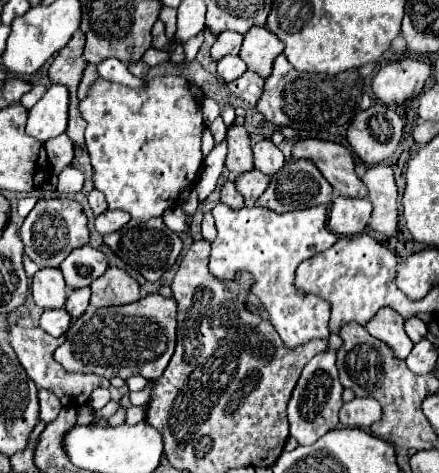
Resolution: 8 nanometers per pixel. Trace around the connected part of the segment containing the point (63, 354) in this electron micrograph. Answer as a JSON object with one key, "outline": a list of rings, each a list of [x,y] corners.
{"outline":[[[152,293],[130,305],[88,309],[80,317],[80,321],[72,327],[68,341],[56,349],[56,355],[58,355],[58,363],[68,373],[96,373],[106,379],[112,379],[118,375],[122,379],[128,379],[140,371],[140,375],[150,381],[150,379],[158,379],[164,373],[164,369],[174,353],[174,347],[176,347],[176,301],[166,299],[158,293]]]}

